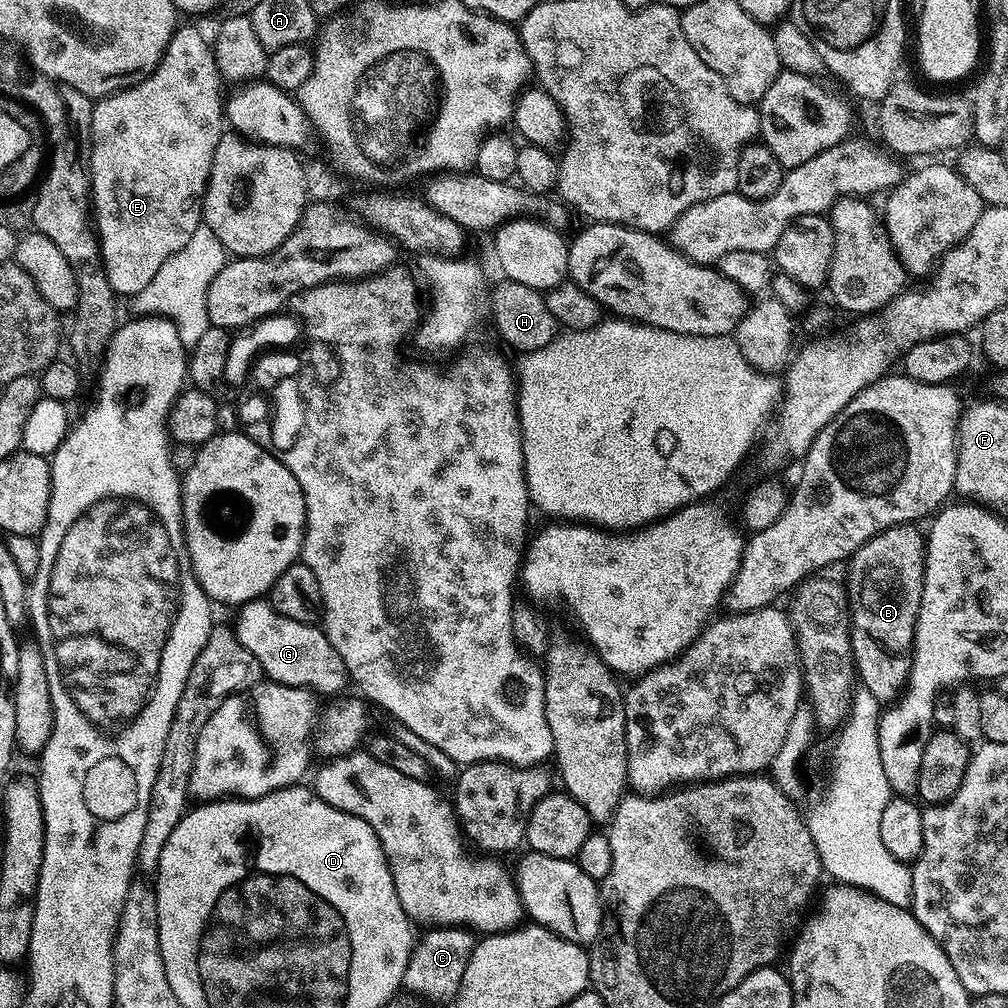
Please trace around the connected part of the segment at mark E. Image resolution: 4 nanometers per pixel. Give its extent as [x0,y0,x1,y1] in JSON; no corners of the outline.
[88,27,226,298]

